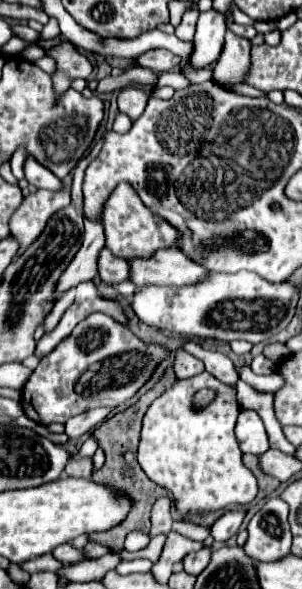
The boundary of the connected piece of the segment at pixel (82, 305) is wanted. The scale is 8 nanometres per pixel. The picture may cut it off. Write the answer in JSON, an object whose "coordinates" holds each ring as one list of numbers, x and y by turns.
{"coordinates":[[85,281,85,283,79,283,77,285,77,299,75,299,75,303,65,311,65,315,61,317,59,325,37,343,37,351,35,353,41,355,41,357,45,353,51,353,63,339,69,337,69,333,73,331,73,327,79,321,83,321,87,315,97,313,97,311,113,317,123,327,127,327,127,323,129,323,129,317,127,317,125,309,117,301,111,301,111,299,101,297,97,293,95,283,93,281]]}

